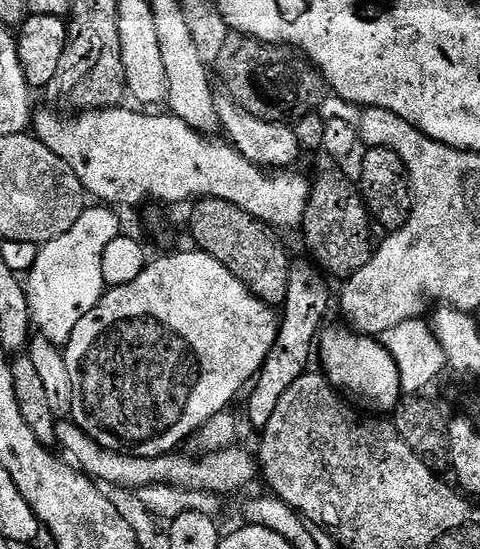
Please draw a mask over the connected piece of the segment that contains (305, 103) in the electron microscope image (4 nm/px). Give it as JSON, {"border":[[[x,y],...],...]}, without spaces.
{"border":[[[230,34],[224,42],[216,70],[223,86],[226,87],[225,95],[235,100],[242,107],[243,112],[268,122],[293,125],[295,120],[304,118],[309,112],[318,112],[326,96],[328,97],[328,85],[317,68],[301,52],[287,48],[285,44],[265,44],[250,36]]]}

